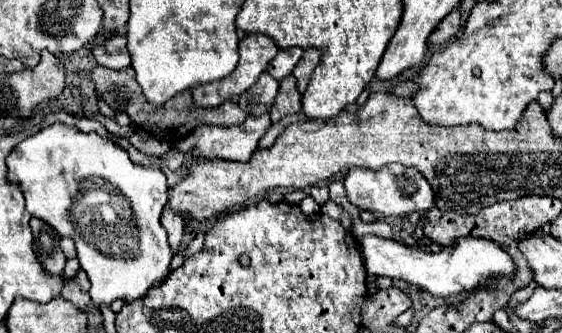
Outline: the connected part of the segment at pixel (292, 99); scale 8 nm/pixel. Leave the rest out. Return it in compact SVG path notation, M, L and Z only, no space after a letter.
M287 75L281 85L279 93L275 97L275 103L271 107L271 121L279 121L285 115L293 115L301 111L301 93L297 91L297 83L293 75Z

